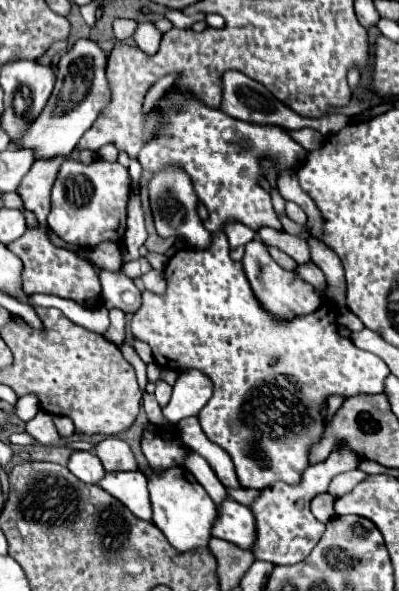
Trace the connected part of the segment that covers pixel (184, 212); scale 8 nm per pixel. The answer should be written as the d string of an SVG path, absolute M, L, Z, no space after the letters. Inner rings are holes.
M172 167L164 169L152 177L148 189L150 189L150 205L152 205L152 213L154 213L154 221L156 221L156 229L158 229L160 237L184 235L190 241L190 247L194 247L194 249L210 247L212 233L208 233L208 229L204 227L204 223L200 221L200 217L196 213L198 197L192 191L192 183L190 183L188 175L172 169Z

